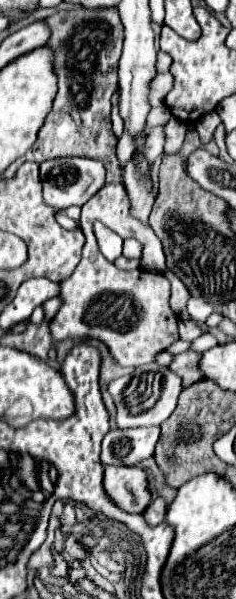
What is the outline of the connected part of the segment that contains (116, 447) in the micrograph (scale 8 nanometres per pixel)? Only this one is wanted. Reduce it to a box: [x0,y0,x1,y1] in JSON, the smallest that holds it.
[101,428,159,466]

